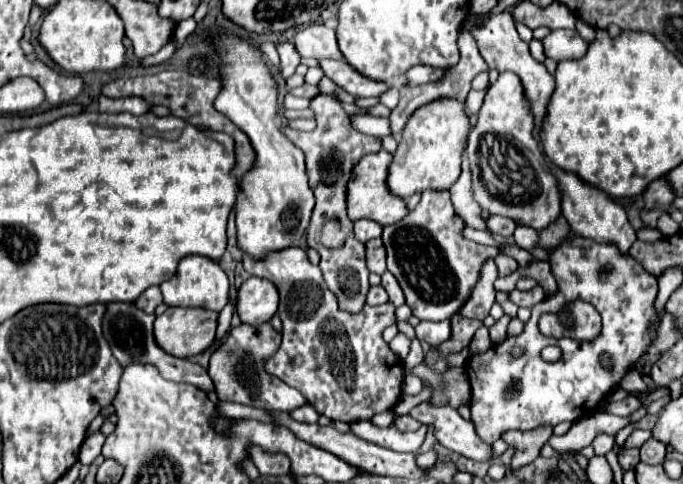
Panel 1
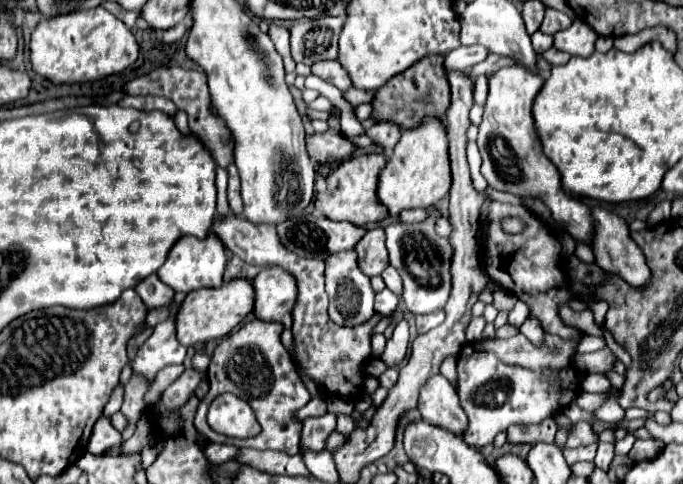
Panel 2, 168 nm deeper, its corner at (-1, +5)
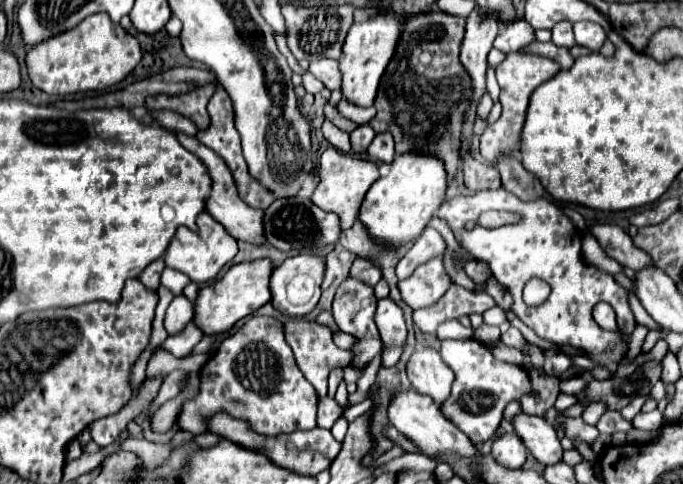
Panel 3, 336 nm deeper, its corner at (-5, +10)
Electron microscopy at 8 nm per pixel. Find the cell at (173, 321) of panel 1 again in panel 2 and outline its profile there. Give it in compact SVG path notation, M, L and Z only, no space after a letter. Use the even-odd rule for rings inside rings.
M234 279L230 283L224 283L220 289L190 291L182 301L174 319L178 341L184 347L192 347L194 343L212 341L228 335L252 311L252 303L254 303L252 299L254 299L254 289L252 283L246 279Z

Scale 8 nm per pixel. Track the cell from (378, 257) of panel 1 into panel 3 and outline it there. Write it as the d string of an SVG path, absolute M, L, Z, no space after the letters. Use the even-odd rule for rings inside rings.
M356 258L352 268L350 268L350 278L356 278L356 280L360 280L360 282L374 288L382 276L380 276L380 270L374 264L370 264L368 260Z

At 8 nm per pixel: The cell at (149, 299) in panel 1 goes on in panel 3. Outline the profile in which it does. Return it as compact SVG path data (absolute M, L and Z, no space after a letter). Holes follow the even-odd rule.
M158 258L158 260L154 260L152 264L148 264L148 266L142 270L142 274L138 276L138 280L140 280L146 288L150 288L150 290L158 290L162 270L164 270L164 260Z

